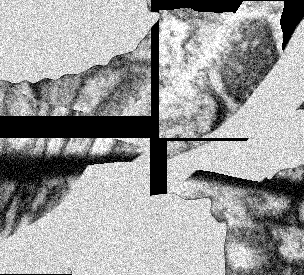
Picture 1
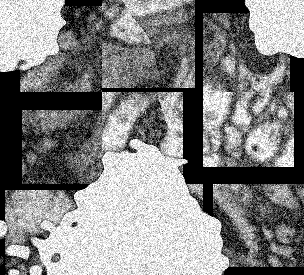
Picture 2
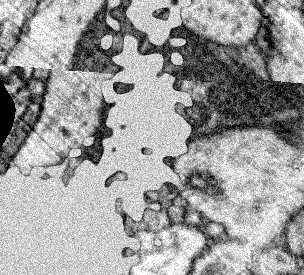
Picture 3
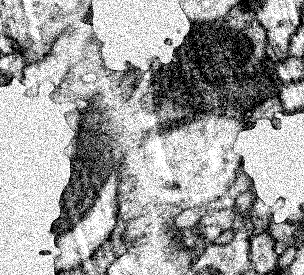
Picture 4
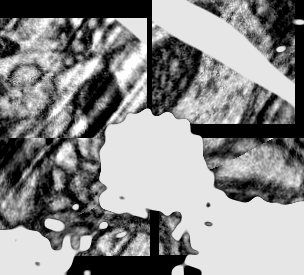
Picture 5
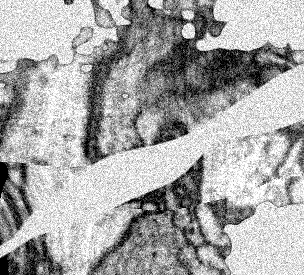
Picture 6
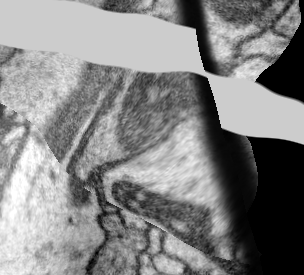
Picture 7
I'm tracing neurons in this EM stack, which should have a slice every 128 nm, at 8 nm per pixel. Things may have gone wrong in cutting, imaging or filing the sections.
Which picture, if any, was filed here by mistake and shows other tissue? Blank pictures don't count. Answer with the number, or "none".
none

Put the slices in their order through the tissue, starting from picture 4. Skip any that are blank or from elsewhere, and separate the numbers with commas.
4, 3, 7, 6, 2, 1, 5

